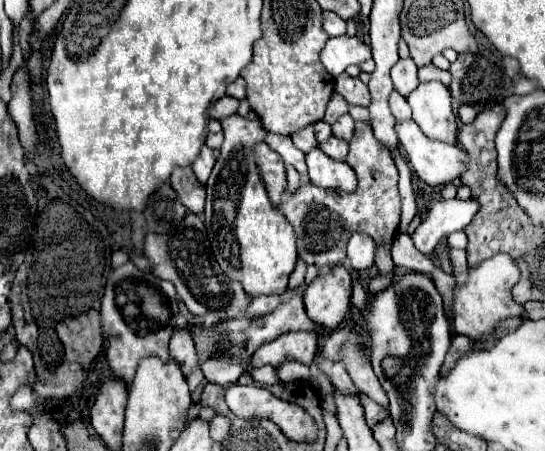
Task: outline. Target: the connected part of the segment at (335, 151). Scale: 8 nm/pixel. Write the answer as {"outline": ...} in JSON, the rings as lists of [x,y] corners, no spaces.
{"outline":[[[330,136],[324,144],[320,144],[320,148],[334,160],[346,160],[346,156],[348,156],[348,142],[342,138],[336,138],[336,136]]]}

